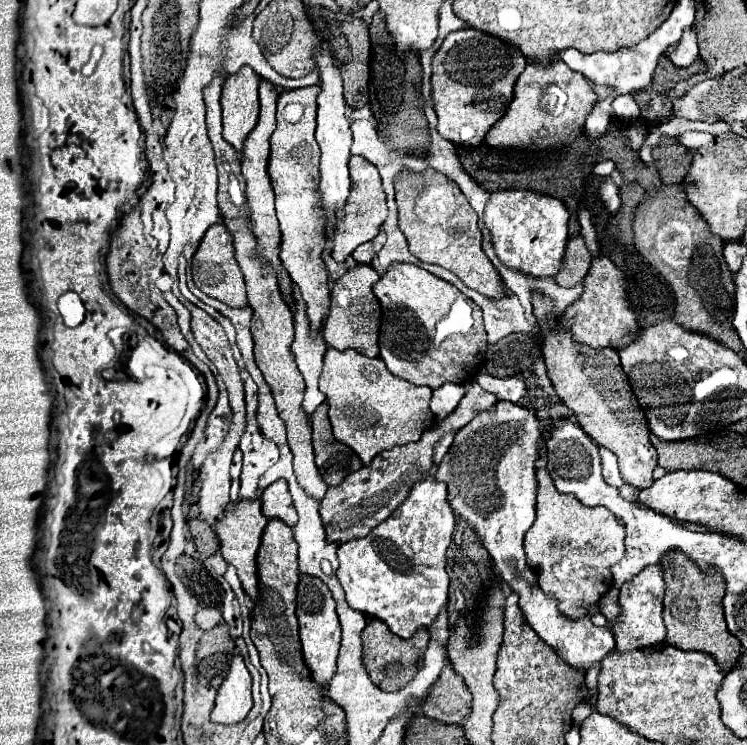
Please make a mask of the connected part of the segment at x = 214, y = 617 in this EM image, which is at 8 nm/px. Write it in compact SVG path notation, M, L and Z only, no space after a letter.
M201 608L197 614L195 614L195 622L201 630L211 630L215 624L221 622L221 612L217 608Z

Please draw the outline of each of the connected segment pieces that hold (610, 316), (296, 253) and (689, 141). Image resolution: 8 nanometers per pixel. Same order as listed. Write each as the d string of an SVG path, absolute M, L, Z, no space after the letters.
M581 208L579 212L579 222L581 222L581 236L585 238L587 250L591 254L591 268L583 280L583 294L565 310L563 316L557 318L557 324L559 328L569 330L573 334L573 340L579 344L587 344L593 348L621 350L633 344L633 340L637 340L637 332L641 330L637 326L637 312L627 298L629 278L605 254L601 254L597 234L591 224L591 214L585 208Z
M319 86L285 90L277 100L277 128L271 136L269 176L275 188L275 208L281 230L281 262L295 286L299 286L305 302L311 328L321 326L329 310L327 270L321 260L325 246L321 210L317 208L317 180L319 180L319 148L315 140L315 112Z
M685 132L685 134L677 136L677 142L691 148L691 150L709 144L711 140L713 140L713 134L707 134L707 132Z

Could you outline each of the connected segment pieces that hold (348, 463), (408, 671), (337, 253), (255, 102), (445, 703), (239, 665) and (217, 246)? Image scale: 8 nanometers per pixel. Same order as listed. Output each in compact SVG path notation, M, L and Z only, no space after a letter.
M323 402L311 414L311 428L313 428L313 448L315 448L315 464L319 474L329 486L341 484L347 474L359 470L363 464L359 456L345 444L337 442L331 434L331 422L327 416L329 406Z
M371 618L367 622L361 638L363 638L365 668L371 676L371 680L387 692L403 688L417 674L417 670L423 666L423 654L429 644L427 628L419 628L409 640L403 640L399 636L393 636L393 632L389 632L389 626L385 626L385 622L377 620L377 618Z
M351 156L349 170L351 170L349 204L345 206L345 216L337 224L335 236L333 236L333 252L331 254L337 262L343 262L359 244L373 240L377 236L381 224L387 218L387 196L381 186L379 170L365 156Z
M243 66L237 74L227 76L221 92L223 108L223 138L243 152L243 142L259 120L259 82L253 68Z
M443 668L437 682L431 686L423 704L423 714L445 724L461 724L469 716L473 704L471 692L453 668Z
M235 656L231 668L215 698L211 720L219 724L237 724L253 708L251 700L251 674L245 668L243 656Z
M223 222L219 224L213 224L195 256L193 256L193 262L191 262L191 272L193 272L193 282L197 284L199 290L203 290L205 294L209 294L211 298L217 298L219 302L227 304L227 306L233 306L233 308L243 308L247 306L247 294L245 294L245 282L243 282L243 274L239 270L239 264L235 260L235 254L233 254L233 240L231 240L231 234L227 230L227 226Z

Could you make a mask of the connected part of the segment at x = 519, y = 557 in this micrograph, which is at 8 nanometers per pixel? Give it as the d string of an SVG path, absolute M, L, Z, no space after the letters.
M497 402L493 408L477 414L477 418L473 422L469 422L455 434L455 440L453 440L449 452L445 454L443 462L437 468L435 480L447 484L447 488L449 488L447 500L453 508L453 514L471 524L471 528L477 532L479 540L483 542L485 550L491 554L491 558L495 562L495 572L501 576L501 580L505 580L511 586L511 590L515 590L519 594L519 606L521 606L529 626L539 634L539 638L543 642L553 646L557 650L557 654L567 664L571 664L573 668L589 670L597 660L603 660L603 656L607 656L615 648L613 632L609 628L593 626L589 616L579 618L579 620L571 620L571 618L563 616L557 610L557 600L541 592L533 570L525 562L525 552L523 552L523 536L535 520L535 502L537 502L535 462L541 456L541 444L545 442L547 430L549 430L549 424L545 420L537 418L533 414L533 410L529 410L525 406L517 406L513 402Z

